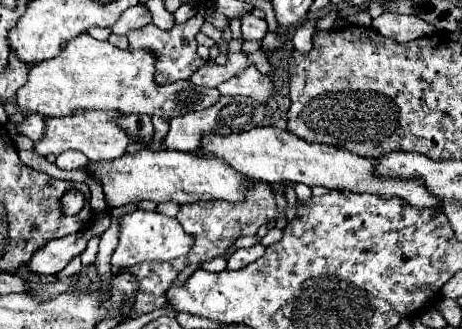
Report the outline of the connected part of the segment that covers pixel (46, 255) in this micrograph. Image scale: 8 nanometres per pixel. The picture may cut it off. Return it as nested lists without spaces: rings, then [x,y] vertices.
[[[103,212],[99,218],[93,220],[93,224],[85,232],[77,232],[59,240],[49,240],[45,246],[39,248],[37,254],[31,256],[29,264],[25,264],[27,270],[33,274],[45,274],[45,276],[61,272],[73,256],[79,256],[85,250],[87,240],[91,236],[101,236],[105,228],[109,228],[109,218],[111,218],[109,212],[107,214]]]

